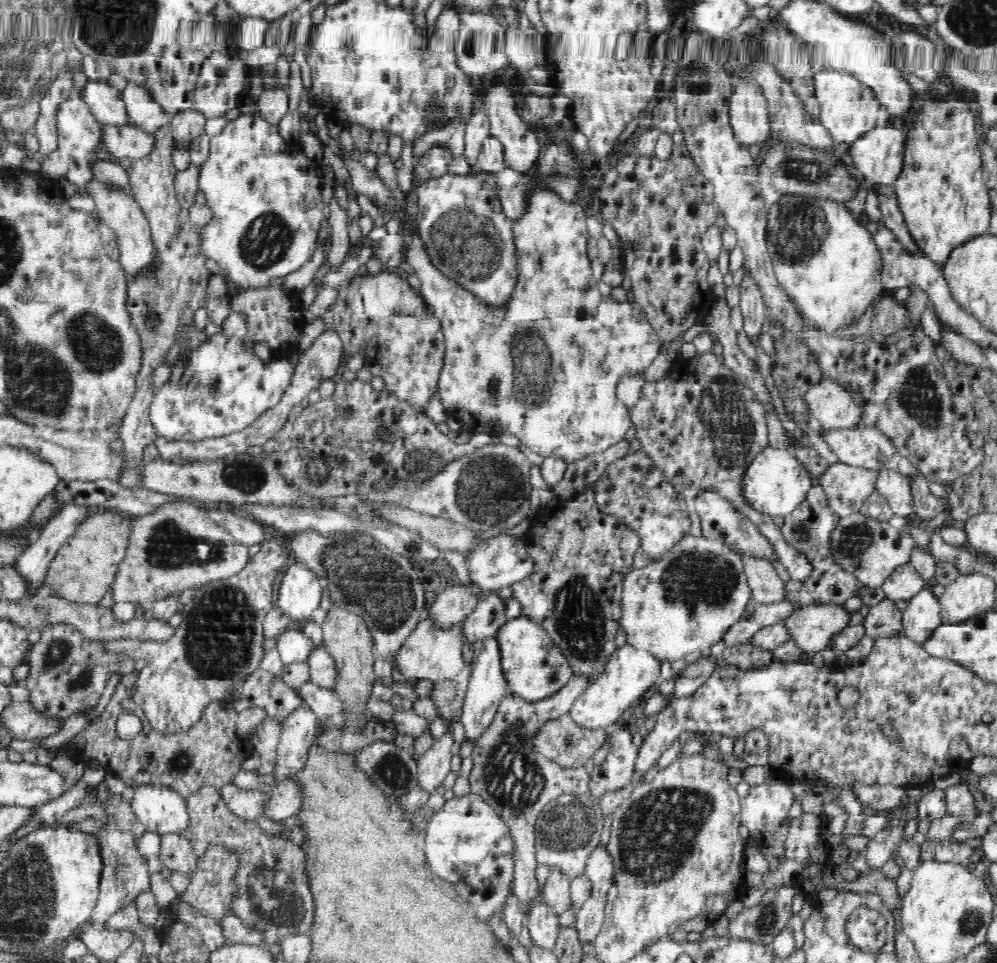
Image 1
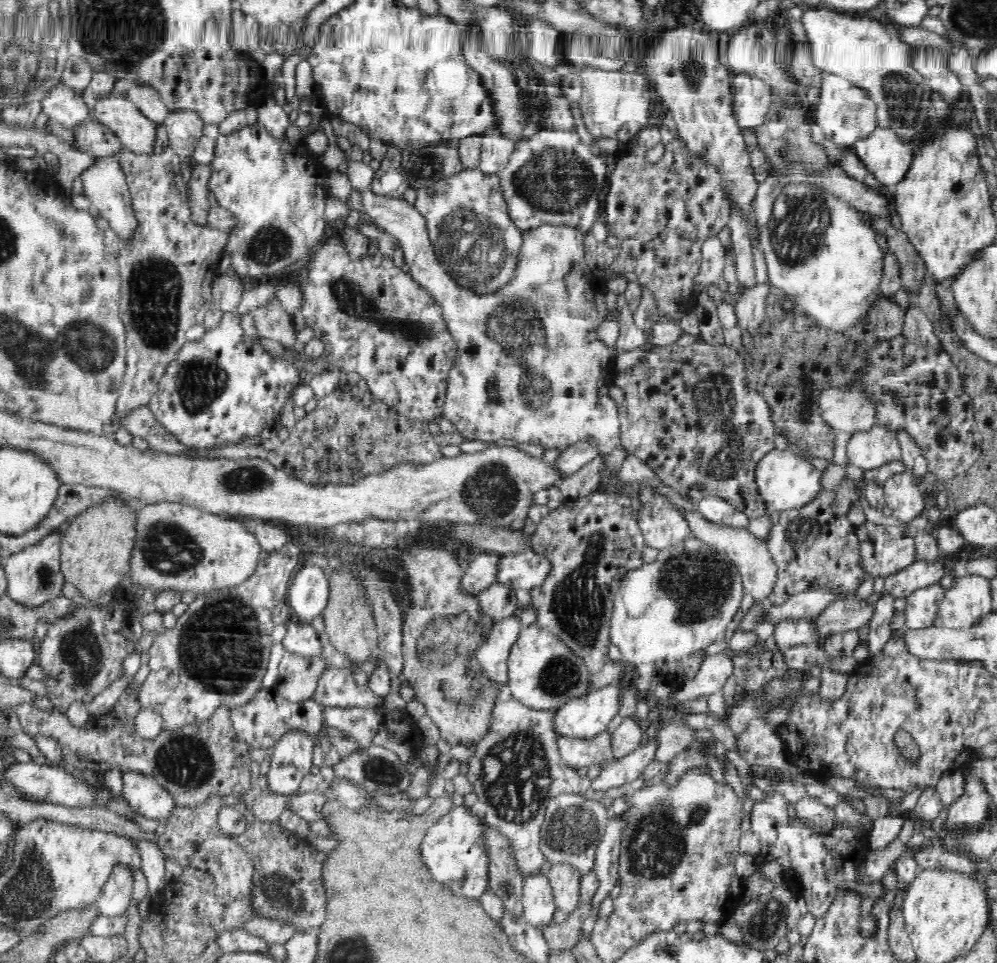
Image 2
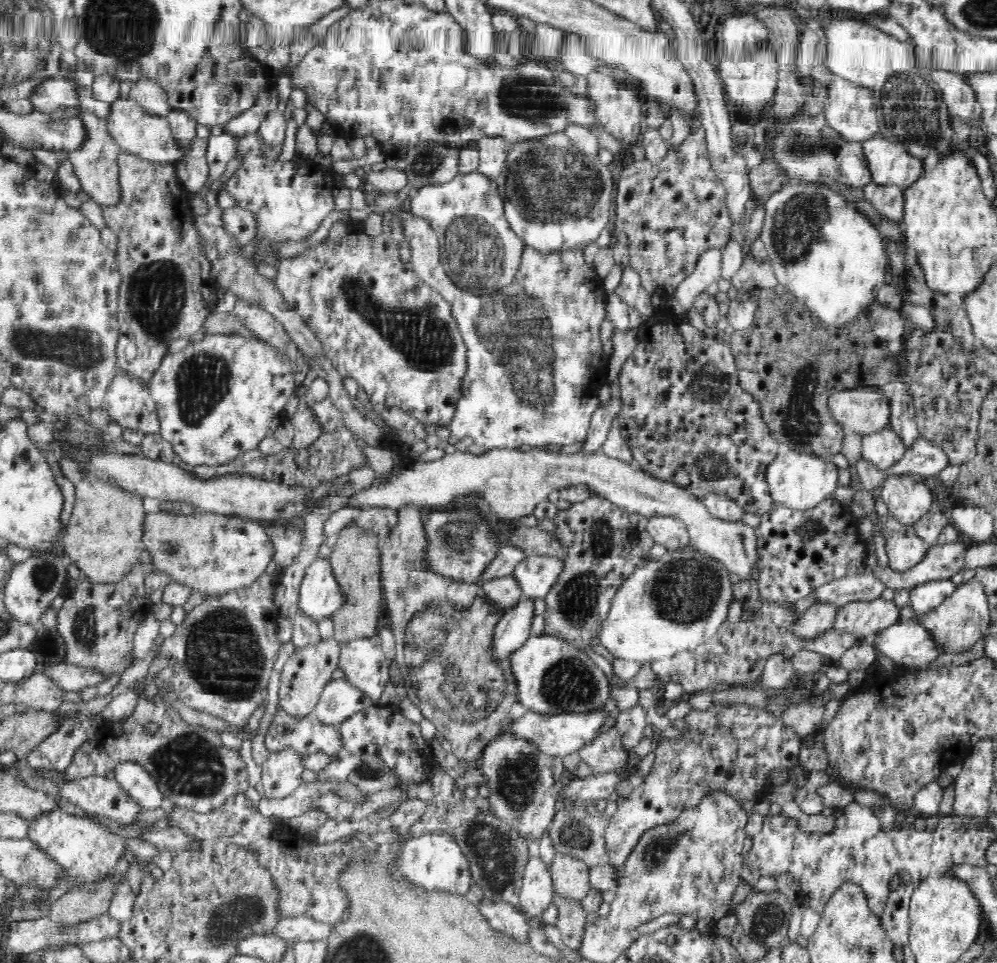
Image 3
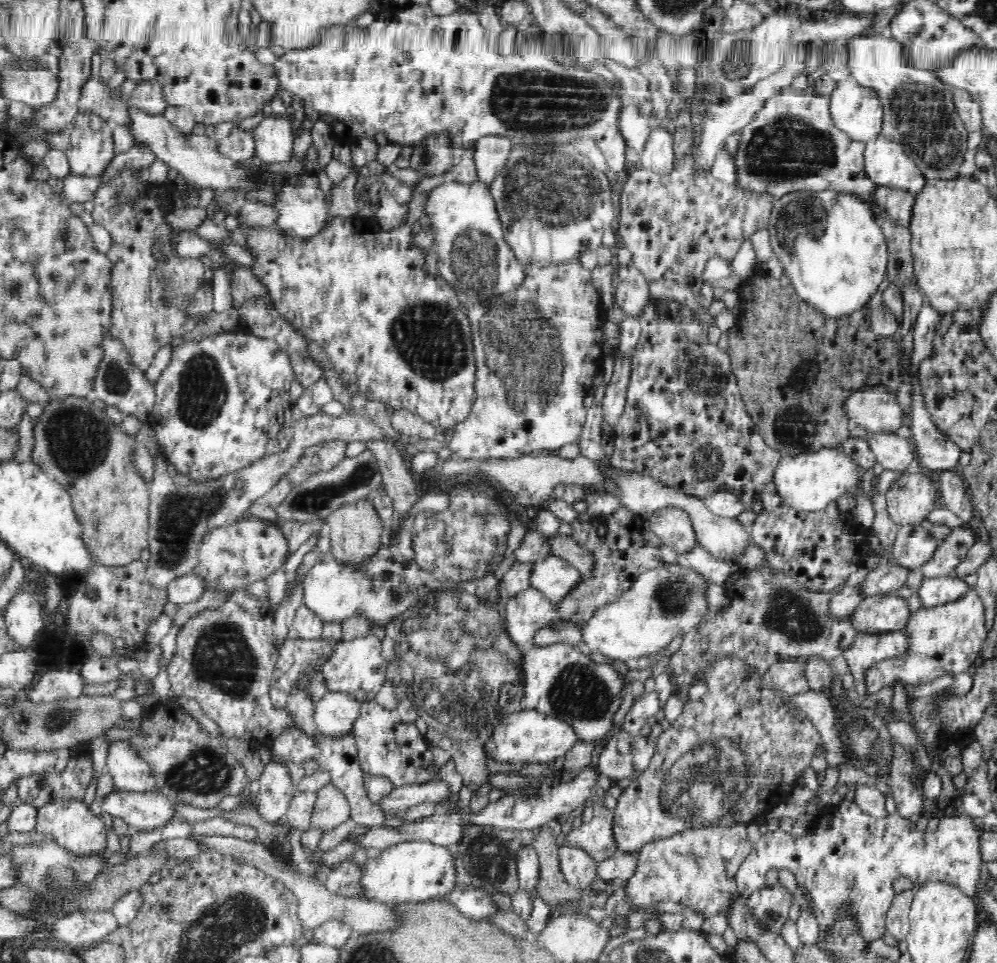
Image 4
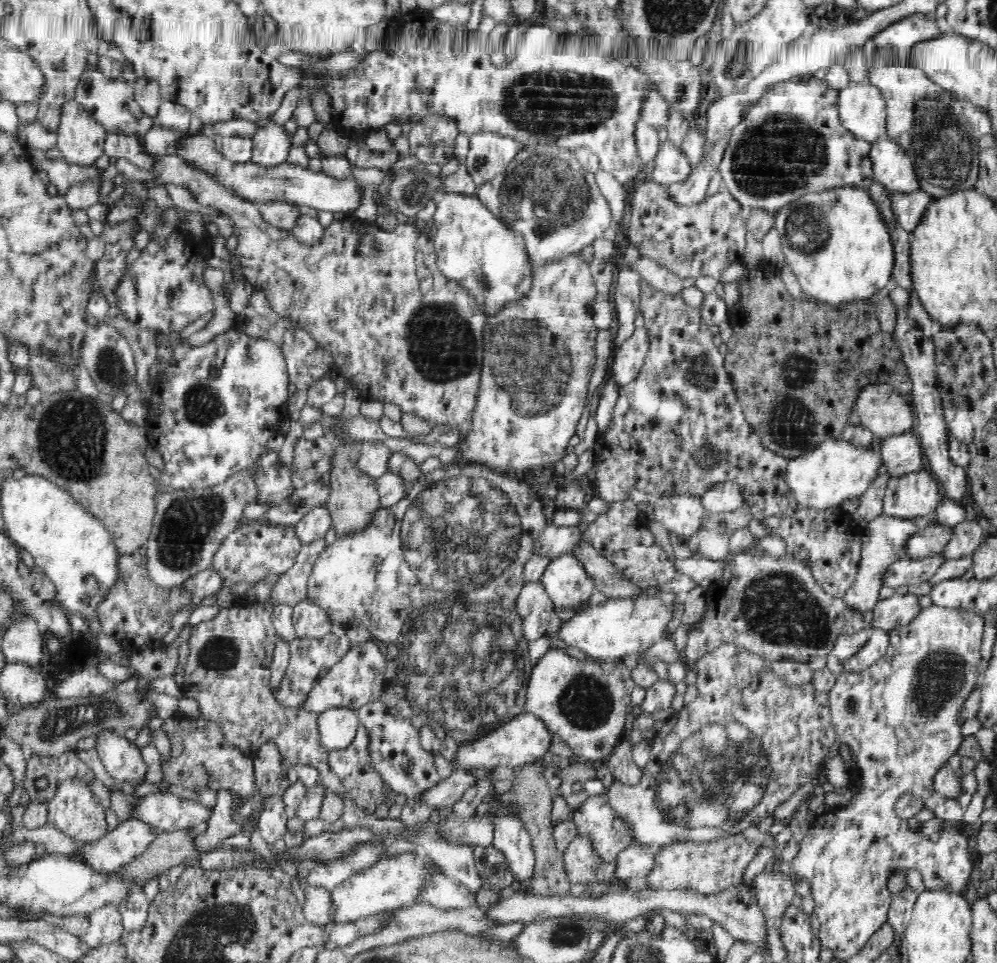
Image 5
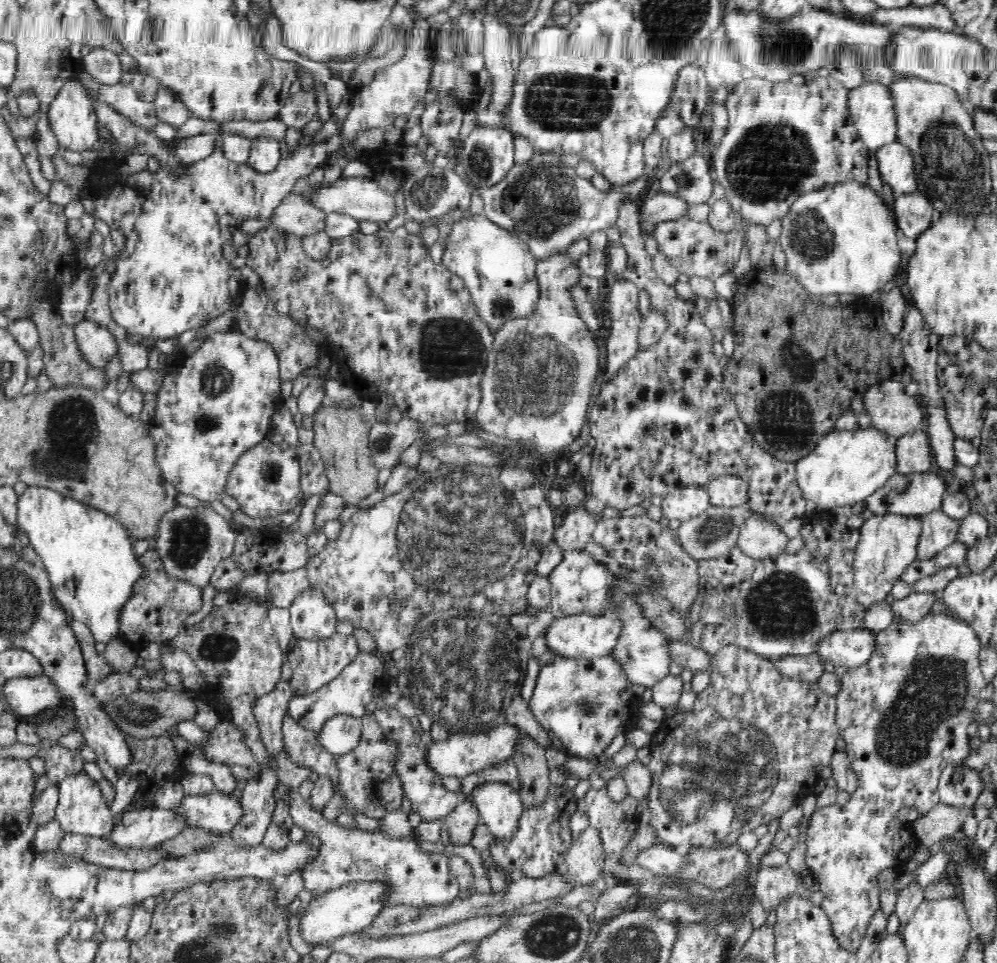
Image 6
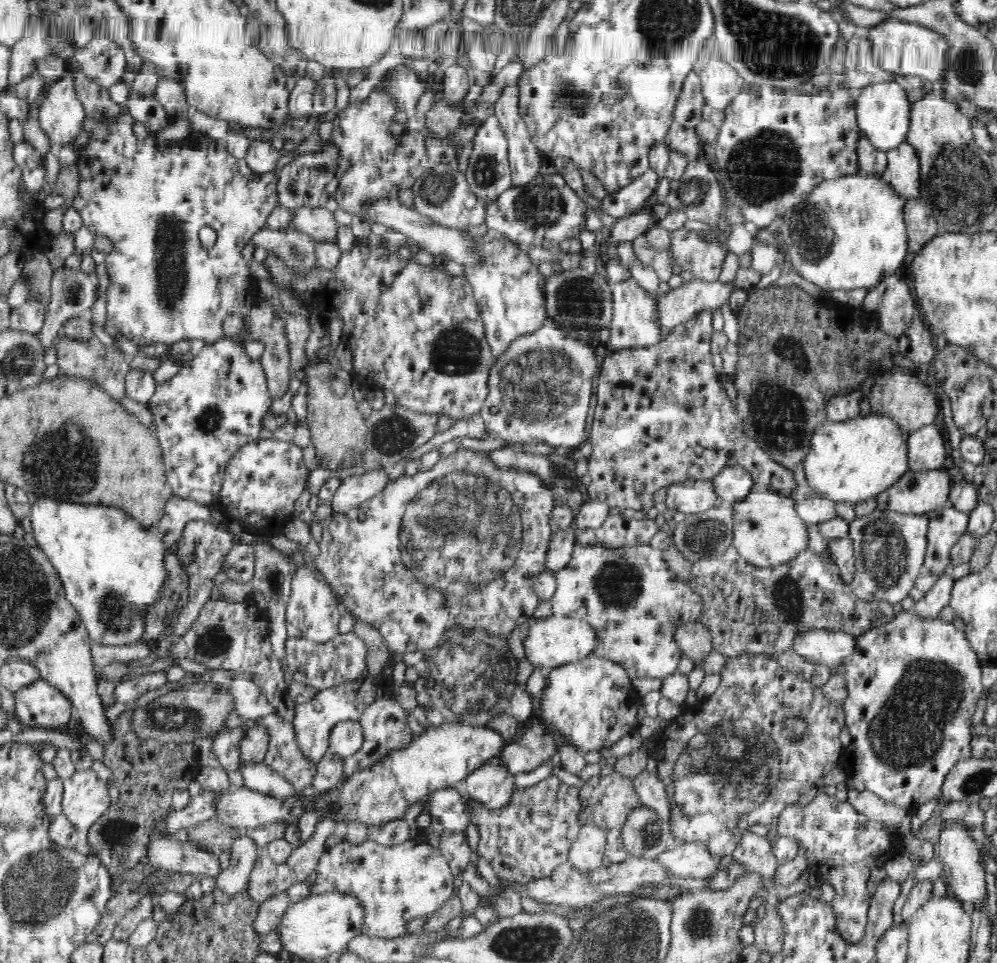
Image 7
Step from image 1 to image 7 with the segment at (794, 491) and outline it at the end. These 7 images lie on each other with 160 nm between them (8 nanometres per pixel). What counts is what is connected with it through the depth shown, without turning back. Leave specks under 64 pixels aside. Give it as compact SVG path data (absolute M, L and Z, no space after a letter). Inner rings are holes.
M871 413L844 423L826 423L811 442L811 452L800 465L808 487L820 498L858 504L884 492L908 472L906 438L886 417Z

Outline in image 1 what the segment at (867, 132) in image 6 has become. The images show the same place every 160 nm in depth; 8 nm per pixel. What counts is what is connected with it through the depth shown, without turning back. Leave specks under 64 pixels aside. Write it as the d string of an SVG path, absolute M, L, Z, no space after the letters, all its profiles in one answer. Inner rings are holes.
M822 68L813 73L812 85L814 95L820 104L818 121L830 131L837 143L853 143L865 132L878 126L876 118L880 110L880 101L876 98L874 89L868 87L854 74L834 70L834 68Z

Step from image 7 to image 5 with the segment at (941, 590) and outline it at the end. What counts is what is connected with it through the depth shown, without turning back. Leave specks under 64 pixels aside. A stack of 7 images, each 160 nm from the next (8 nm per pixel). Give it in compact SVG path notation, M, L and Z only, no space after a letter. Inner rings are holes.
M908 592L905 595L894 593L891 597L878 599L873 604L872 620L868 626L885 631L896 630L911 623L920 609L916 595Z

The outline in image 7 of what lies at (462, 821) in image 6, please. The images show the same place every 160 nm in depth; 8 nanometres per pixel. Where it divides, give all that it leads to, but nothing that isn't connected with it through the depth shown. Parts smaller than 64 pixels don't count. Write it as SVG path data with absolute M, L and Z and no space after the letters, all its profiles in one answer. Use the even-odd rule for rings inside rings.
M466 830L448 831L441 834L439 851L448 861L454 876L460 876L470 864L470 847L466 839Z

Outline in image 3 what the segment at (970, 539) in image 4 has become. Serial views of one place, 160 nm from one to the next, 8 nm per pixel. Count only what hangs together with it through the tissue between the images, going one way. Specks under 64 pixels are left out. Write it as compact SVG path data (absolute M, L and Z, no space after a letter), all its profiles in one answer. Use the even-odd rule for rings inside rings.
M876 526L872 527L872 537L866 541L866 559L864 563L870 570L870 573L874 575L883 585L885 589L892 590L912 590L917 586L926 584L927 582L932 582L936 580L946 580L950 579L954 574L960 572L962 568L965 567L965 554L966 546L964 542L957 541L953 544L946 545L935 545L932 549L928 549L928 552L924 554L924 558L918 564L915 564L912 568L905 571L897 571L890 567L881 566L878 562L878 557L876 550L874 548L875 538L874 534L876 531Z

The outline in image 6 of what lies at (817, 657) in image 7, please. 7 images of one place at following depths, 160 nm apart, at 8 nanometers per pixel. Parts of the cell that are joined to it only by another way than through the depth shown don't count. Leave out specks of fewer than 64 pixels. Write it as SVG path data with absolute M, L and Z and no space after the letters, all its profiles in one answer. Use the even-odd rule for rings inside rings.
M868 627L834 632L818 644L815 656L818 656L823 663L832 664L834 667L860 668L874 654L876 634L876 631Z

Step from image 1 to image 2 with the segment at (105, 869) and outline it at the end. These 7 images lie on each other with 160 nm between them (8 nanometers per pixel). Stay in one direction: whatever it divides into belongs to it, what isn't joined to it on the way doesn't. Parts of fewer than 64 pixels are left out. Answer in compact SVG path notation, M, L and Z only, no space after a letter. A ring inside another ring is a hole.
M116 863L94 904L98 915L114 917L124 914L132 899L134 888L133 866L128 863Z

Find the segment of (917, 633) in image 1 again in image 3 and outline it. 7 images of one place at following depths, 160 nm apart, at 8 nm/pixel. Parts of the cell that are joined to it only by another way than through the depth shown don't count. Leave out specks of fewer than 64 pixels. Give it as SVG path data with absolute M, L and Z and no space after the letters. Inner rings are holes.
M936 580L917 586L910 591L909 607L913 612L913 622L920 623L920 618L936 608L955 589L950 580Z

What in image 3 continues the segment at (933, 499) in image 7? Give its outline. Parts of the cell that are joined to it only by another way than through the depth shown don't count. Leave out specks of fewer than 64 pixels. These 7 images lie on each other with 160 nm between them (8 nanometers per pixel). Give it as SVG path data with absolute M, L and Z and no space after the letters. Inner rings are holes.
M908 475L886 478L881 491L882 502L903 526L913 525L924 517L932 504L931 490Z

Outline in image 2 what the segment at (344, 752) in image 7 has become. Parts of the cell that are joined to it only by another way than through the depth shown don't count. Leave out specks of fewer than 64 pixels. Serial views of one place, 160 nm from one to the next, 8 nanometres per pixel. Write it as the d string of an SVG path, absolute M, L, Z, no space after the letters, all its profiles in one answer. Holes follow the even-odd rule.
M326 665L318 679L313 699L323 707L382 706L383 698L356 684L348 669Z

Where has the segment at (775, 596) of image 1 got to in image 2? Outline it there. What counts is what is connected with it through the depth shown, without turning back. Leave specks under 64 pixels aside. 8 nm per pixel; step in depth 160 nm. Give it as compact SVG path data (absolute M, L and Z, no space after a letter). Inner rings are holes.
M696 508L692 511L680 509L684 514L690 529L692 529L692 537L698 540L704 540L705 544L710 544L713 548L724 552L729 560L732 561L740 569L743 587L747 592L752 594L755 602L764 602L774 590L776 586L776 578L778 569L773 561L767 542L756 538L746 528L732 528L728 526L716 526L707 520L704 520L697 513Z

